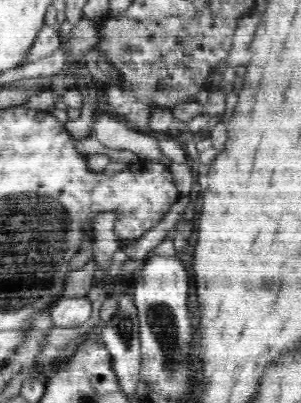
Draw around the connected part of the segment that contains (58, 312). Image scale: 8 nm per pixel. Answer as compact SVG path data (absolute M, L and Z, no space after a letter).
M62 296L48 310L54 326L76 327L89 320L93 312L93 301L87 296Z

